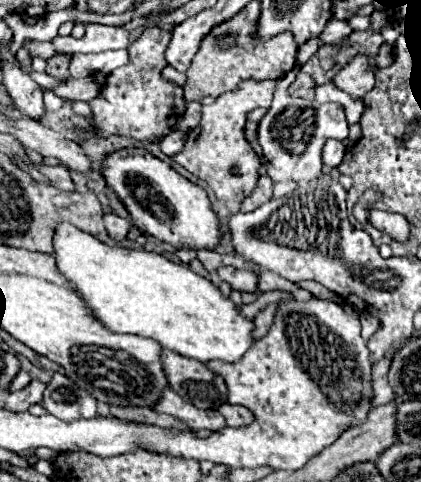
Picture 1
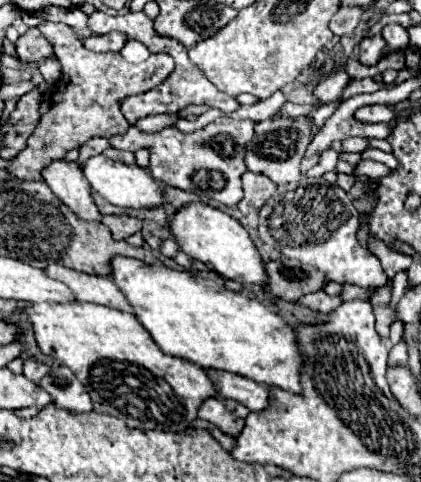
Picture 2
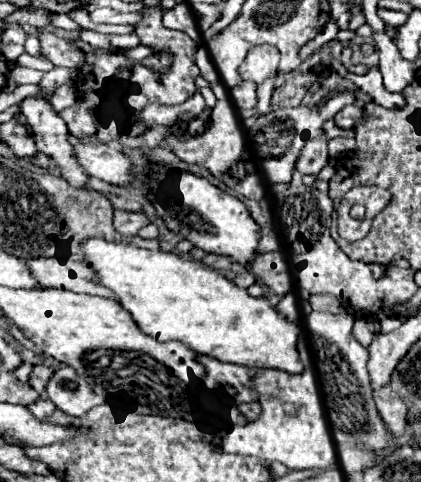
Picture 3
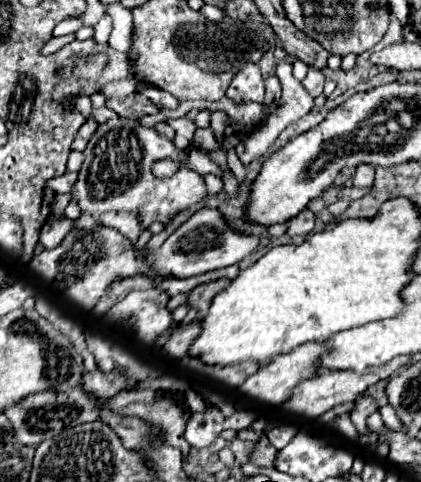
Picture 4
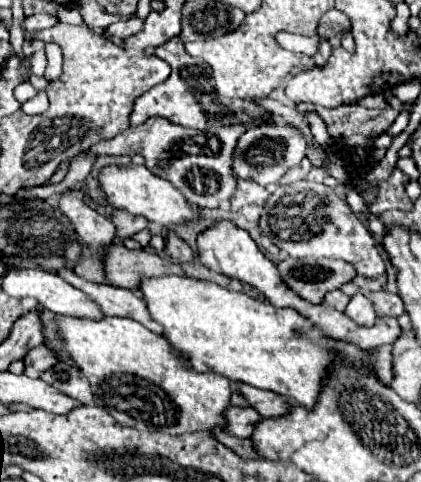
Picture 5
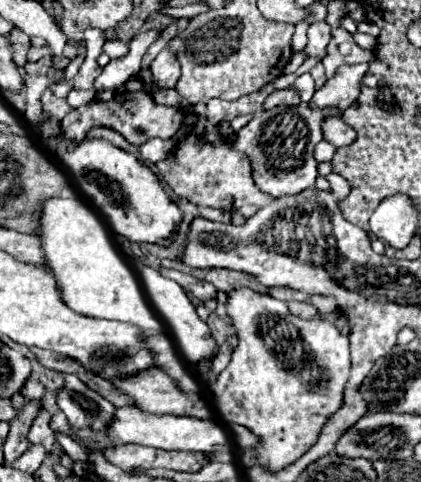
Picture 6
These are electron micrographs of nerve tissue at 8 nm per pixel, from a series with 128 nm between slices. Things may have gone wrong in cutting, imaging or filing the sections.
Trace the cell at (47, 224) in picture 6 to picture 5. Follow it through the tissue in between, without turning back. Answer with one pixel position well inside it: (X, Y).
(216, 331)

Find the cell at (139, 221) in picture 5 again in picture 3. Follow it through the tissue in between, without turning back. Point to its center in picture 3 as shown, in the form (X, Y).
(128, 224)

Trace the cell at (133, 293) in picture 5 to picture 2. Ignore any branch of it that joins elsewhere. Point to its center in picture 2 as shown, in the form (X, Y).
(86, 288)

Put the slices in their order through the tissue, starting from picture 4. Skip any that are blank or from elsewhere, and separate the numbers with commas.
4, 6, 1, 3, 2, 5

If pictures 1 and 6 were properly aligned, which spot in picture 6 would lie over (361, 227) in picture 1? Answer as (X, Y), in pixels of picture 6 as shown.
(356, 230)

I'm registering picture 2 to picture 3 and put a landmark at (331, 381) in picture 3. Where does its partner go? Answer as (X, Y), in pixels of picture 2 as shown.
(346, 376)

